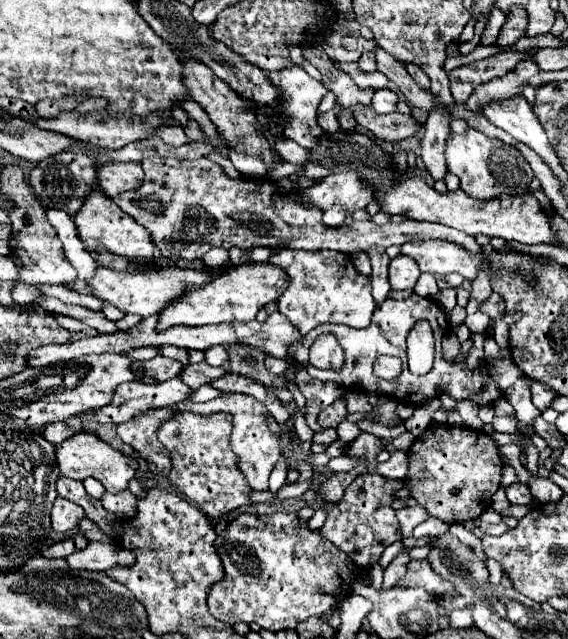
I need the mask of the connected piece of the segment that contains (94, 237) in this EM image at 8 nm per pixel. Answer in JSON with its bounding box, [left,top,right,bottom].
[74,191,154,263]

